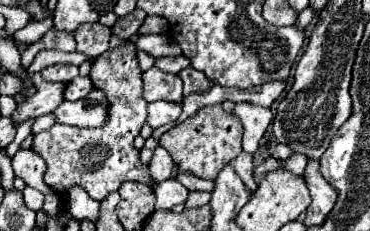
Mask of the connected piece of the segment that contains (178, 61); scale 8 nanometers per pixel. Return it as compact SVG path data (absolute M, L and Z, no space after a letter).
M179 55L179 57L161 57L155 61L155 67L159 67L161 71L167 71L167 73L179 73L179 71L191 67L191 63L189 63L189 59Z

